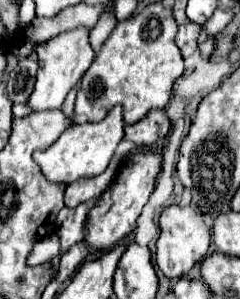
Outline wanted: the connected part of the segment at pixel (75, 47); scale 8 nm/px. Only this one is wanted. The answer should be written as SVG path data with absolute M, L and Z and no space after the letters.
M85 27L59 33L57 37L51 37L49 41L37 45L39 55L39 71L35 89L27 101L27 107L31 111L47 111L47 109L59 109L67 97L67 93L75 87L75 83L81 79L81 75L89 69L93 63L93 49L89 45L89 31Z

